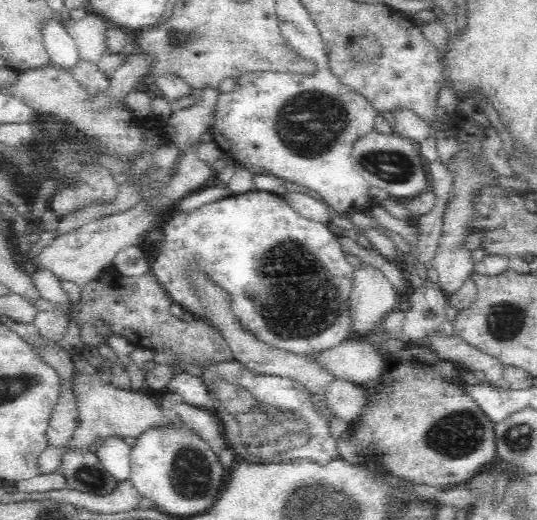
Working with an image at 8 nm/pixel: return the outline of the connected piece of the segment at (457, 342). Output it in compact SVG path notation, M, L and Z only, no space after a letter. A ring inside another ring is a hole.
M439 329L431 331L427 335L431 339L431 349L445 361L451 363L459 363L463 365L467 371L483 371L485 383L493 385L493 387L505 387L503 381L503 365L499 359L479 351L477 347L471 347L465 339L461 337L447 337L447 335L439 335Z

